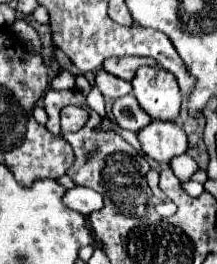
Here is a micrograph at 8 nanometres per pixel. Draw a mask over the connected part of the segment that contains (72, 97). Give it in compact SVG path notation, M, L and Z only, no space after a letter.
M48 89L44 97L44 109L48 113L48 123L46 123L46 129L54 135L60 135L60 109L66 107L66 105L78 105L82 109L90 109L86 105L86 99L70 89L70 91L54 91L54 89Z

